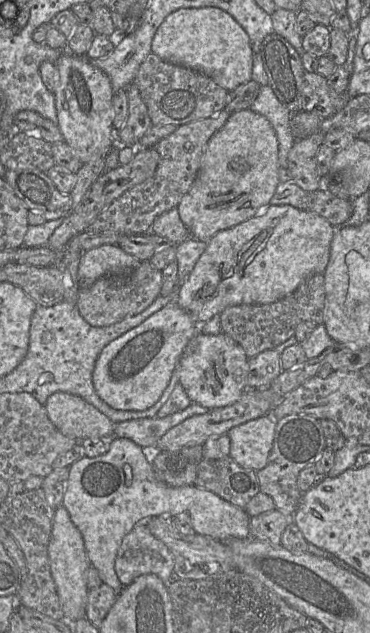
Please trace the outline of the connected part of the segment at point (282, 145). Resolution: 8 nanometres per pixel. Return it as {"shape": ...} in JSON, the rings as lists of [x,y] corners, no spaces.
{"shape":[[[269,84],[261,86],[249,108],[266,117],[274,128],[279,143],[279,166],[287,168],[288,153],[295,143],[289,124],[293,113],[281,104]]]}

